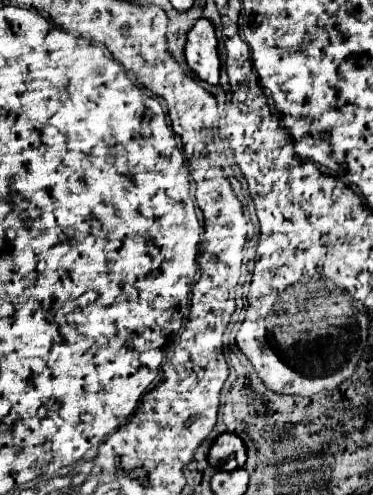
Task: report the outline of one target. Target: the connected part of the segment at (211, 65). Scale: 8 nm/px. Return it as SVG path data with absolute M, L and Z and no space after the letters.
M200 18L186 34L186 62L192 72L208 84L218 84L220 58L216 50L216 34L210 20Z

